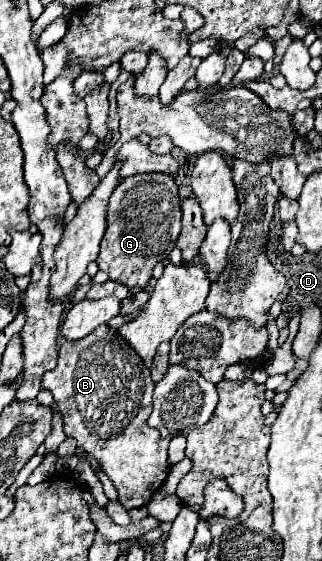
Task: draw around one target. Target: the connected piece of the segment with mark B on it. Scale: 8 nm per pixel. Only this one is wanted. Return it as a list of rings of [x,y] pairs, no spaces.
[[[102,325],[94,329],[94,333],[78,341],[66,341],[60,347],[58,365],[52,371],[44,373],[42,387],[50,389],[56,403],[60,405],[60,413],[64,417],[64,433],[74,437],[90,457],[102,463],[104,473],[110,477],[118,491],[122,507],[144,507],[162,487],[168,475],[168,441],[162,439],[160,433],[146,423],[152,411],[154,381],[150,379],[150,369],[146,369],[142,359],[128,347],[128,343],[118,335],[118,331]]]

